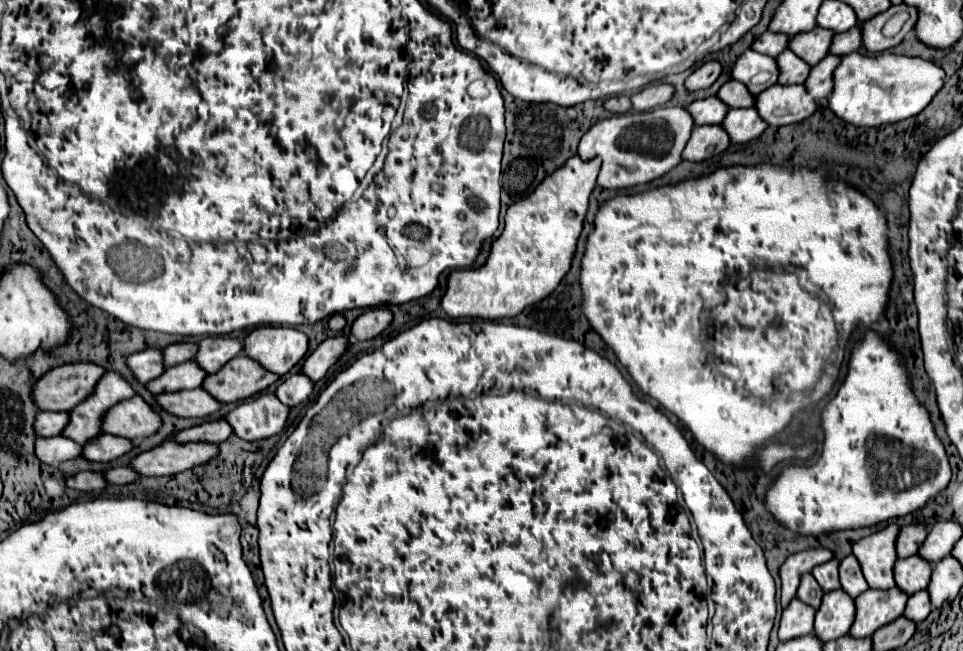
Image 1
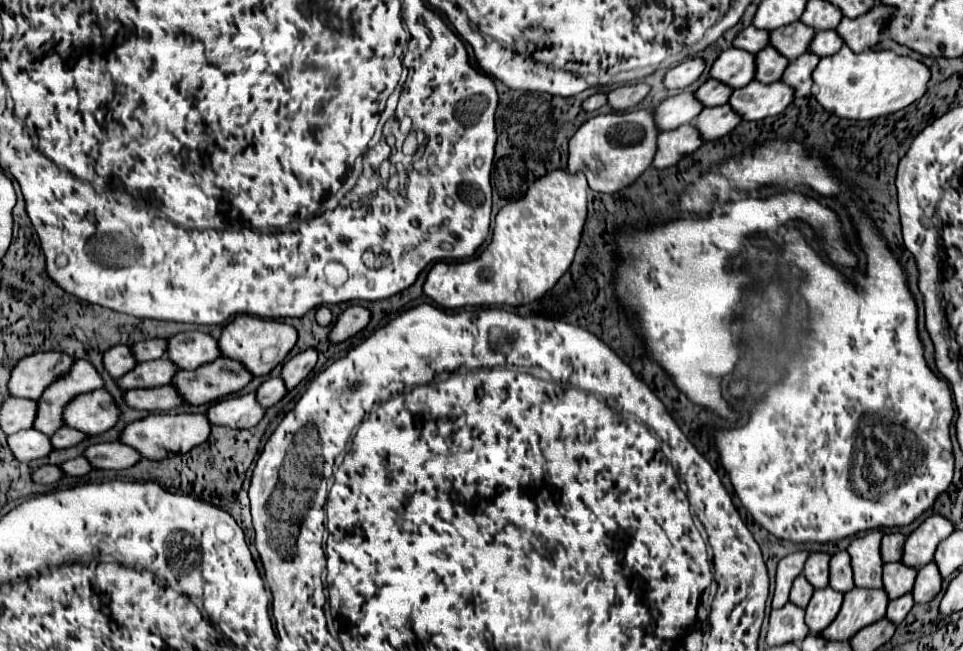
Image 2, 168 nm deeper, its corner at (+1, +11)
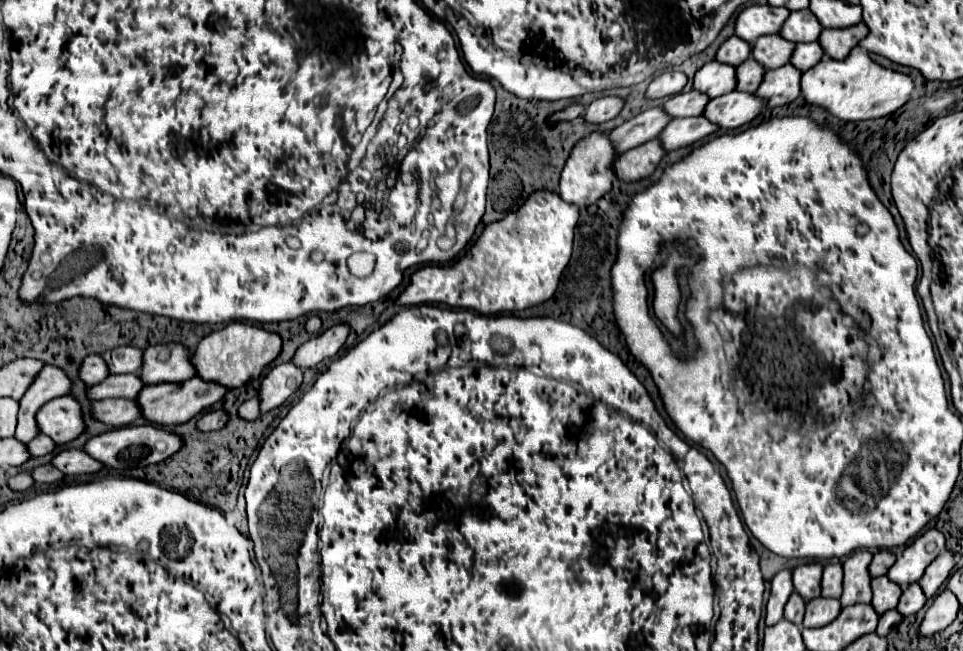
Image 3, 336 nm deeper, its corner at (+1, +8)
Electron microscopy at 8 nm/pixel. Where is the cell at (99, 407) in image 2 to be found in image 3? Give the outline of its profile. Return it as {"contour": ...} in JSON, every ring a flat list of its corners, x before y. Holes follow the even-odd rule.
{"contour":[[60,396,46,402,36,412,40,434,50,436,56,444,66,444,84,432,80,404,72,396]]}

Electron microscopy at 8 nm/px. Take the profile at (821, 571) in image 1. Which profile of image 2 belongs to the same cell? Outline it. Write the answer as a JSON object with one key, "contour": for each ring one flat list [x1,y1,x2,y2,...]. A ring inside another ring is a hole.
{"contour":[[822,551,810,553,810,557,808,557,806,565,804,565,804,575,806,575,806,579,808,579,816,589,828,587,830,555,828,555,828,553,822,553]]}

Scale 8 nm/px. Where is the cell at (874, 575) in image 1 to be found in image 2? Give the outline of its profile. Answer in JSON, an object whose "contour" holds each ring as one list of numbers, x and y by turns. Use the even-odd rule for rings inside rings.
{"contour":[[868,531,848,545,856,587,882,587,882,531]]}

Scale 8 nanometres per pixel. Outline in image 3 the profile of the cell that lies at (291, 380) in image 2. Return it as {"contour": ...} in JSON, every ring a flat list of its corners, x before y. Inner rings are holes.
{"contour":[[290,362,274,366,264,380,260,382,260,390,256,392,260,400,260,414,266,414,278,408,288,396,292,396,302,384,302,370,292,366]]}

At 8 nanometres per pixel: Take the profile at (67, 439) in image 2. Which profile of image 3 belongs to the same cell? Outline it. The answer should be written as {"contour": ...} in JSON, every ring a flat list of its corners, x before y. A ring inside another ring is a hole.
{"contour":[[38,434,34,440,30,440,28,444,28,454,34,458,34,456,44,456,44,454,50,454,54,448,56,448,56,444,52,444,52,440,48,440,48,436,44,436,44,434]]}

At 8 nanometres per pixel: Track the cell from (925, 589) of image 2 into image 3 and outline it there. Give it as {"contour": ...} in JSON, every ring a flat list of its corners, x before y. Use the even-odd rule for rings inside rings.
{"contour":[[910,584,908,588,904,588,896,610,906,618,906,616,916,614,924,604,926,604,926,598,924,598,924,592,920,592,920,586,918,584]]}

